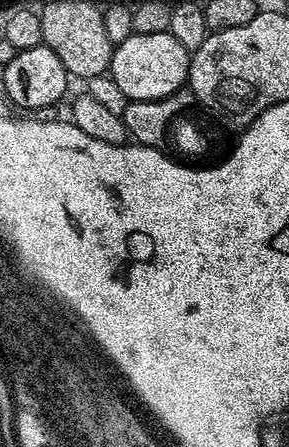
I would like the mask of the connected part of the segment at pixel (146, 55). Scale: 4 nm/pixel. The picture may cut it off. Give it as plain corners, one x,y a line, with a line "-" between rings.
170,32
140,34
124,38
114,49
110,59
109,76
116,86
124,90
127,100
163,100
168,94
178,92
190,75
191,53

